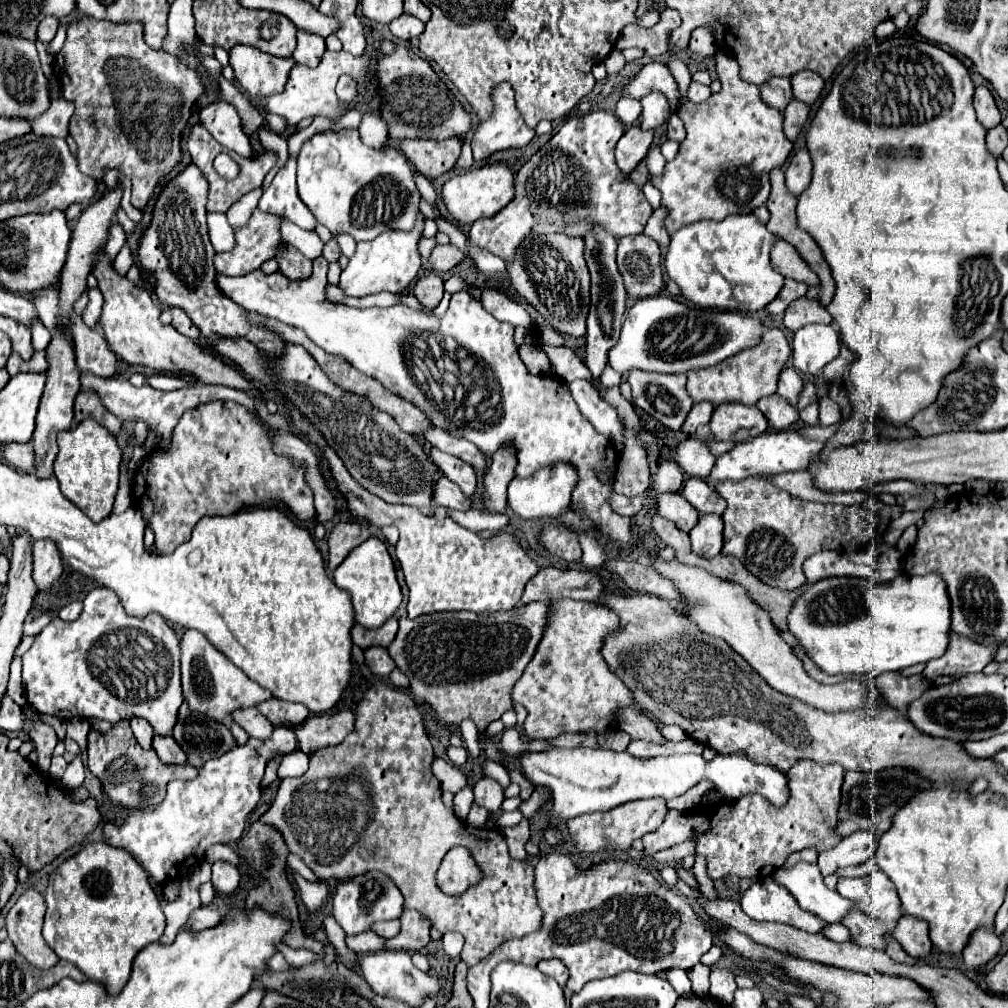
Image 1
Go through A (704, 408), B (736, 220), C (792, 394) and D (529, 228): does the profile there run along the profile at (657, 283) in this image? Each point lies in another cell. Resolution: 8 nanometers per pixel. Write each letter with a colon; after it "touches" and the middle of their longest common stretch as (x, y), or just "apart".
A: apart
B: touches (663, 267)
C: apart
D: touches (629, 234)

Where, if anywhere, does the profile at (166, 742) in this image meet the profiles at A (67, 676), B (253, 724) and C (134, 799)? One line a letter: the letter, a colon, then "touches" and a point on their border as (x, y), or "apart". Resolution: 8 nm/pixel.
A: touches (162, 734)
B: apart
C: touches (166, 762)

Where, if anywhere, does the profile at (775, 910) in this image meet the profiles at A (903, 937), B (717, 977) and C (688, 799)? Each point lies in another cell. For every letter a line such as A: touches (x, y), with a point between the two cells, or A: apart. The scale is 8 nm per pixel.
A: apart
B: apart
C: apart

